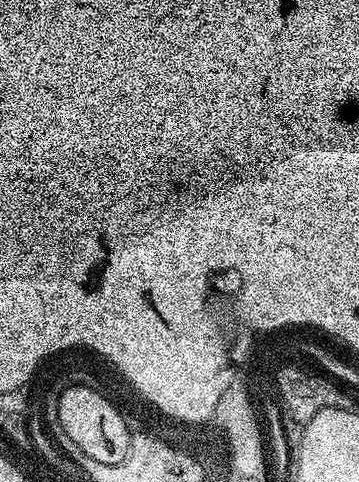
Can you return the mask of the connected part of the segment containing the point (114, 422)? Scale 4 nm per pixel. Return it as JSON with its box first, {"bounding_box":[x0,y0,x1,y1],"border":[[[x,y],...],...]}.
{"bounding_box":[56,384,129,464],"border":[[[71,384],[56,400],[58,422],[66,430],[67,437],[83,454],[97,462],[116,464],[126,458],[126,445],[129,440],[126,422],[119,409],[109,397],[84,384]]]}

